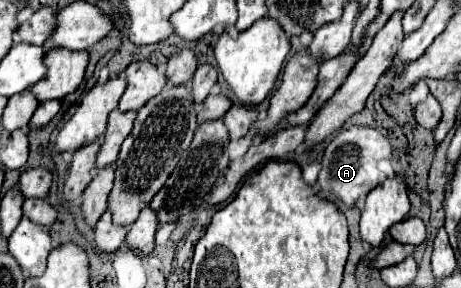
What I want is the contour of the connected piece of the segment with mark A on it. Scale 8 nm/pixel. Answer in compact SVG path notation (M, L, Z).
M351 127L341 131L325 149L323 167L317 179L321 187L321 195L327 199L343 201L345 205L353 205L361 195L367 195L375 185L387 179L385 173L379 171L377 163L383 159L391 159L393 147L389 139L377 131L375 127Z

